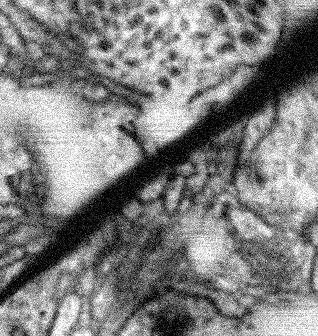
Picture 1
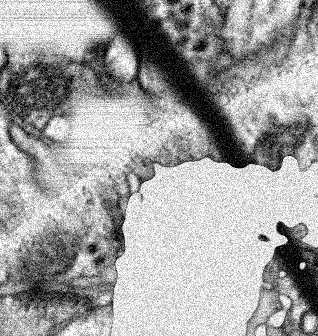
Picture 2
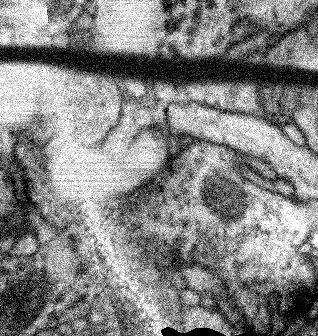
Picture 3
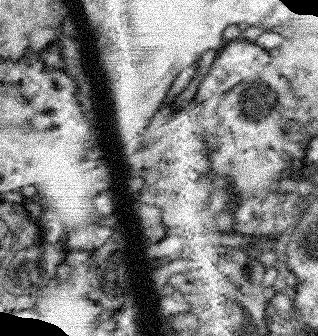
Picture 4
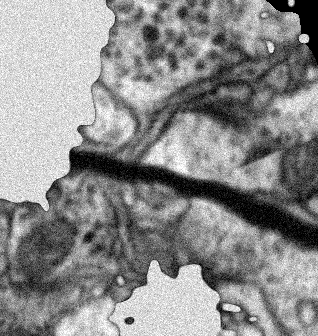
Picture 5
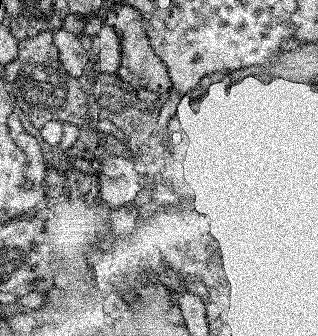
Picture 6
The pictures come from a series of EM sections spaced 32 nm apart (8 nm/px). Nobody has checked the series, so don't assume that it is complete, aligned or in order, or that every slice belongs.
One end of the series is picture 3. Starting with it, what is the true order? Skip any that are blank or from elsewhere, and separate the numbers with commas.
3, 4, 5, 2, 6, 1

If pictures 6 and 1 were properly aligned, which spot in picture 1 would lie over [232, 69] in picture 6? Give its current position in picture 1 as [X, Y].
[127, 86]

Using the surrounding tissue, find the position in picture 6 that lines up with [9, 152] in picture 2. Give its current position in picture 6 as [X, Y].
[2, 143]

